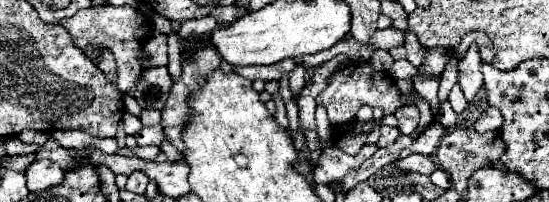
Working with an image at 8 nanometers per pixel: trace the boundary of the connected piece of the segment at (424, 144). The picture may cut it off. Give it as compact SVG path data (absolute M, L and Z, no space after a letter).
M439 122L431 124L431 126L421 134L421 138L413 140L413 144L411 144L411 146L407 146L405 150L401 150L399 158L409 156L409 154L413 154L413 152L429 154L429 156L431 156L431 154L437 150L437 144L439 144L439 140L441 140L441 136L443 136L443 134L445 134L445 128L443 128Z

